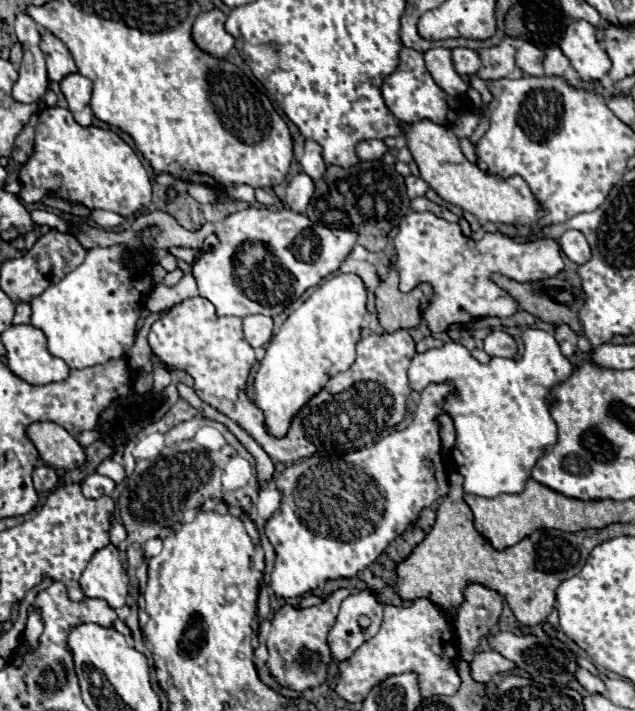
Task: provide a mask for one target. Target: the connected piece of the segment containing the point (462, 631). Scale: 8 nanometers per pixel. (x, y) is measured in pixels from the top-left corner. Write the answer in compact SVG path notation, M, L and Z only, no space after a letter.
M467 584L463 602L457 606L457 636L461 644L461 658L471 662L479 642L493 630L501 616L503 598L499 592L483 584Z

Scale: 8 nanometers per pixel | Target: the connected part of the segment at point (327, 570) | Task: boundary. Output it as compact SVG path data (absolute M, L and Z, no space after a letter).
M449 382L429 384L421 392L421 402L413 422L405 430L387 434L371 448L353 450L339 458L321 458L315 454L283 470L283 474L275 480L277 490L281 492L281 506L265 524L265 534L277 552L275 568L271 572L271 588L277 598L301 596L325 584L327 580L353 578L357 572L373 564L383 550L409 528L413 518L423 508L447 494L449 484L445 482L439 486L435 478L437 470L431 458L441 454L441 424L437 418L443 414L443 406L453 392L455 388Z

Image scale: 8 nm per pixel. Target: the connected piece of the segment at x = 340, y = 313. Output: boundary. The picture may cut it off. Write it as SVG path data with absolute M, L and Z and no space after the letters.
M333 274L327 280L323 280L321 286L293 312L289 318L283 322L281 330L271 338L267 344L267 352L261 360L261 366L255 374L253 388L255 388L255 398L253 402L257 408L261 408L265 416L265 428L273 438L287 436L289 424L293 416L317 394L321 388L325 388L327 380L333 374L345 372L353 362L355 362L355 344L361 338L361 320L367 314L365 308L367 302L367 292L363 286L363 280L355 274Z

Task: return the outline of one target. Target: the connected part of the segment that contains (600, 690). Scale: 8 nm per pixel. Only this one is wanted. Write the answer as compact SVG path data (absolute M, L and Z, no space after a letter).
M577 668L575 678L577 678L579 684L581 684L585 690L589 690L591 694L595 694L595 692L597 692L597 694L605 694L605 684L603 684L603 680L597 678L597 676L593 676L589 670Z

